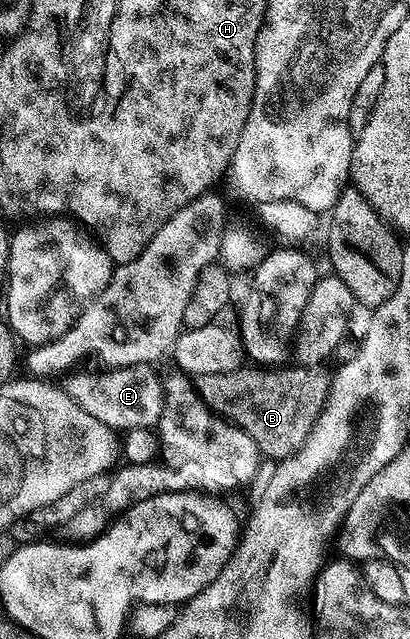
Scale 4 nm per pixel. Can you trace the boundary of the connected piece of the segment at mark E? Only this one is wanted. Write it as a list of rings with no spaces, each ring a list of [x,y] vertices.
[[[135,364],[134,366],[114,366],[112,368],[101,368],[98,374],[92,374],[91,371],[85,370],[82,374],[70,373],[69,379],[63,382],[63,388],[67,392],[67,396],[71,396],[71,400],[75,400],[75,404],[79,404],[79,408],[83,408],[83,412],[91,412],[91,416],[95,416],[95,420],[107,424],[111,429],[118,432],[128,432],[131,430],[144,430],[146,428],[156,427],[161,409],[163,408],[163,382],[152,365]]]

